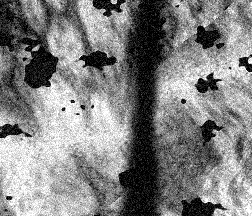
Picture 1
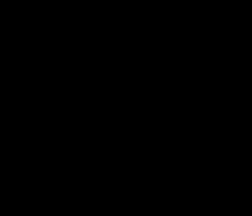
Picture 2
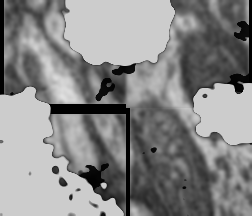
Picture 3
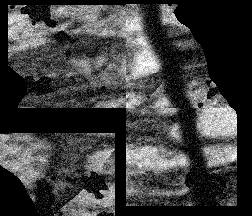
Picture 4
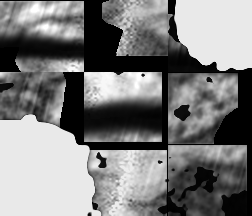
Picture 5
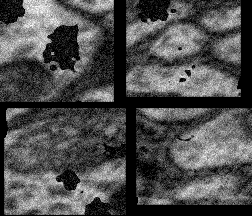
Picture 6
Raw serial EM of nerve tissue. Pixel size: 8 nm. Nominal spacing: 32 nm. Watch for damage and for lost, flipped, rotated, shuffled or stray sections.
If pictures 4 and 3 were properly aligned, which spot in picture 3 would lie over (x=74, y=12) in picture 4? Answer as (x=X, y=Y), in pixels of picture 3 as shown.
(x=227, y=159)

